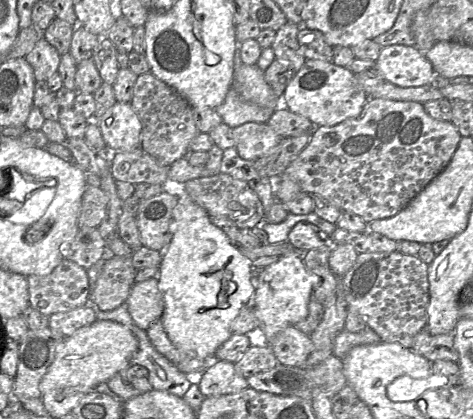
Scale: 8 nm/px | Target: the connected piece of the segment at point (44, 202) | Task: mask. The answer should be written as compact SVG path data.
M42 187L28 193L24 204L19 209L13 209L13 214L5 220L14 224L32 225L45 213L55 195L55 187Z

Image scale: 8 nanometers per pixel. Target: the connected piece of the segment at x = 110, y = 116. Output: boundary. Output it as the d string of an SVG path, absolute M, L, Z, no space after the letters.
M115 102L97 119L107 147L129 152L140 147L142 123L131 103Z

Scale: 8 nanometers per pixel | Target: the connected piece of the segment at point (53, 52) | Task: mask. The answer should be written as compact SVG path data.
M41 37L25 59L33 69L35 80L47 81L58 73L61 55L53 45Z

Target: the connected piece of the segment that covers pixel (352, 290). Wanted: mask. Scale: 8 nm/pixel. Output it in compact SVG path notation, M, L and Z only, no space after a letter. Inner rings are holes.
M399 251L362 252L339 280L347 307L353 308L364 319L381 342L400 344L411 349L414 337L426 327L428 264L417 255Z

